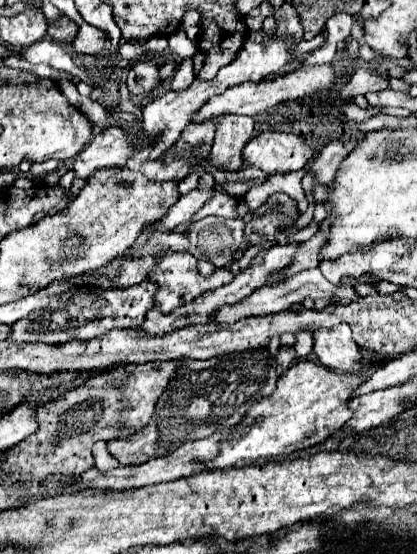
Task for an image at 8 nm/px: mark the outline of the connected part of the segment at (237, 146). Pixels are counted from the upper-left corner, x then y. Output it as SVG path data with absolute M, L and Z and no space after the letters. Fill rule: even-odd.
M224 115L216 127L216 139L206 163L196 165L195 171L188 174L178 185L178 193L184 195L195 189L204 171L238 171L242 167L242 149L250 141L254 131L254 119L244 115Z

